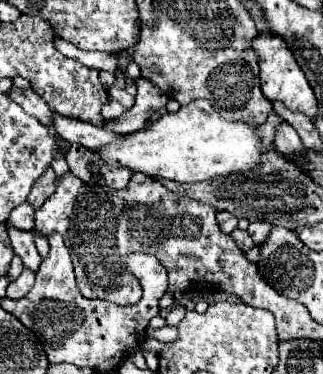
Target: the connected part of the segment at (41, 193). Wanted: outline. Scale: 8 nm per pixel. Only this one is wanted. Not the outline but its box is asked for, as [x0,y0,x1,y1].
[26,168,56,210]

